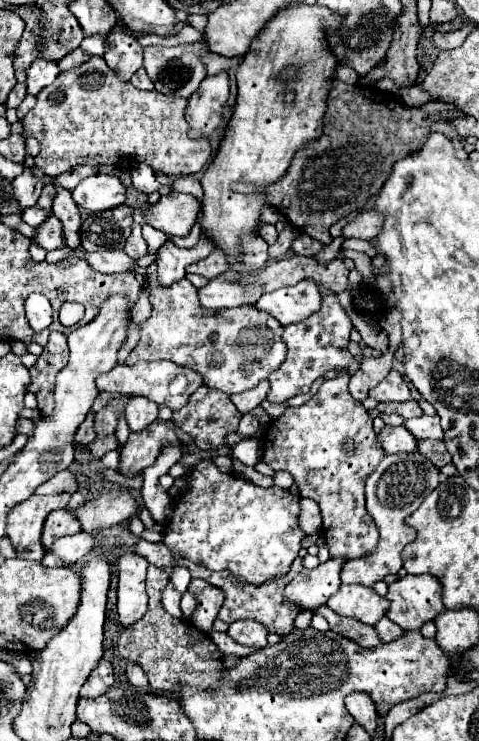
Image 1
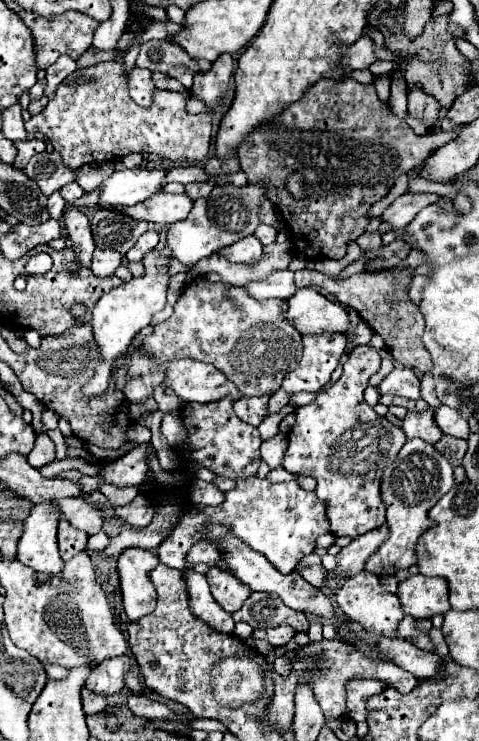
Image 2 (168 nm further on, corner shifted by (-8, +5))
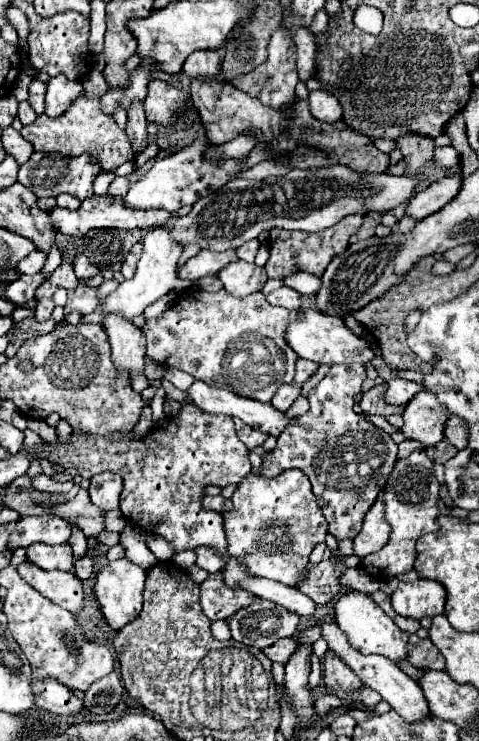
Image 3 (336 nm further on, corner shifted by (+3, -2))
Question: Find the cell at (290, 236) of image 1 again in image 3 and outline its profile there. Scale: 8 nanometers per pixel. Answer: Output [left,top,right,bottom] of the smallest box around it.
[218,261,268,297]

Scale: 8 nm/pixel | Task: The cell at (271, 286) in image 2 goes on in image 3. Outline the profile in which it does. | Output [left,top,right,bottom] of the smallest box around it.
[266,285,302,309]

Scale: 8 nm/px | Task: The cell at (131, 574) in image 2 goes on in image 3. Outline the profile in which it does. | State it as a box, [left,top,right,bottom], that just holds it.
[96,557,146,629]

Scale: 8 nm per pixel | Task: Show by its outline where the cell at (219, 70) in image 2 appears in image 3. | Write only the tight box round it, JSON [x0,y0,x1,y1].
[182,51,220,79]

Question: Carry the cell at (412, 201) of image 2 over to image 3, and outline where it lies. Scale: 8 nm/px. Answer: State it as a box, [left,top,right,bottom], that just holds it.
[404,177,460,221]

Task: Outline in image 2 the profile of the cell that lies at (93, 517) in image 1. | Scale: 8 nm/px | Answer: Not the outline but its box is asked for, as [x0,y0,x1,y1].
[57,498,105,536]

